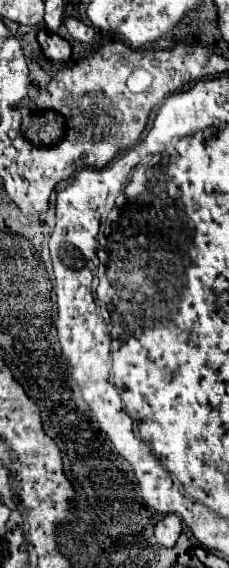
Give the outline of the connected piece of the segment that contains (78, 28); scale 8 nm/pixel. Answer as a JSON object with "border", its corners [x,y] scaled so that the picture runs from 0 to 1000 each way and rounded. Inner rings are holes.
{"border":[[[314,30],[288,33],[279,44],[288,44],[288,51],[297,51],[297,58],[306,58],[306,65],[323,72],[341,72],[341,76],[402,76],[402,69],[410,69],[410,48],[384,48],[358,37],[314,33]]]}

